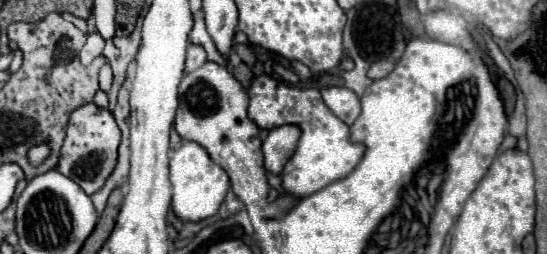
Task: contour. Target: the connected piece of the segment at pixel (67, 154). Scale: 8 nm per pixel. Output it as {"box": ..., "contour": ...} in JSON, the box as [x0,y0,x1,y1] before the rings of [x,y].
{"box":[57,104,121,196],"contour":[[[87,104],[77,108],[71,114],[67,136],[61,148],[61,156],[57,162],[57,170],[77,182],[89,196],[97,192],[107,176],[113,172],[117,164],[117,146],[121,142],[121,130],[109,110],[97,108],[95,104]]]}

